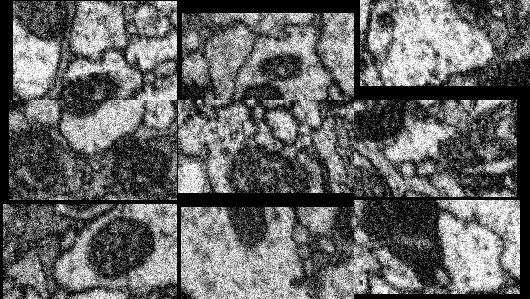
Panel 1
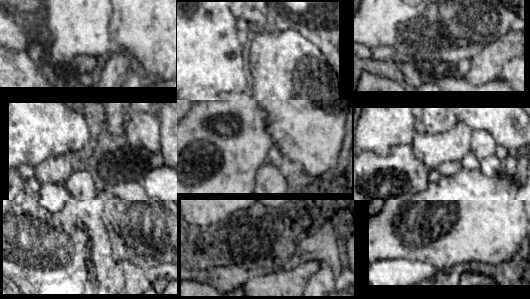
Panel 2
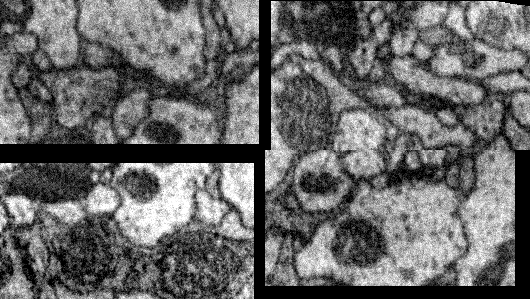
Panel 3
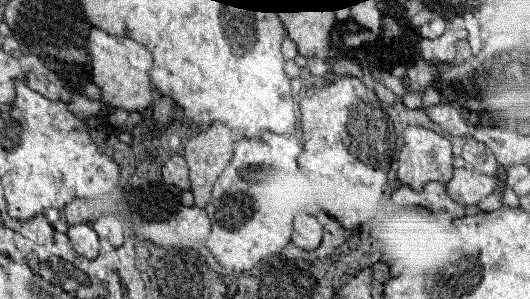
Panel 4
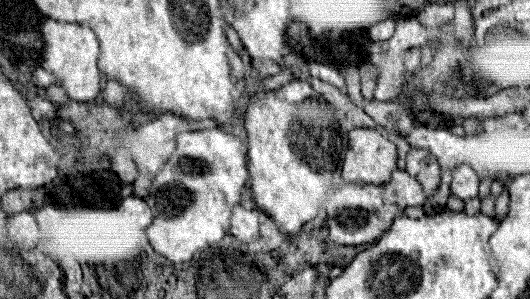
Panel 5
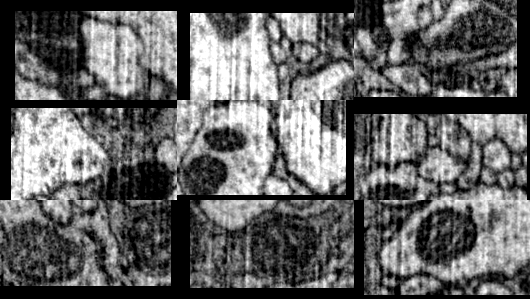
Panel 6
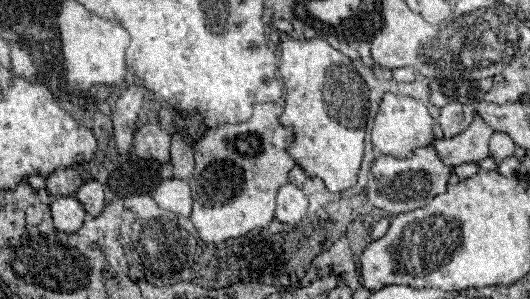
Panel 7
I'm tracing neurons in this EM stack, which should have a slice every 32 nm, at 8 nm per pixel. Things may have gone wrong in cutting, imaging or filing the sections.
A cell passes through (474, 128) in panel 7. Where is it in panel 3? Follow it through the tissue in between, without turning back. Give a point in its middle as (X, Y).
(362, 162)

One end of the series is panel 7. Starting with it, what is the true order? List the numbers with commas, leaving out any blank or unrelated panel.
7, 2, 1, 4, 6, 5, 3

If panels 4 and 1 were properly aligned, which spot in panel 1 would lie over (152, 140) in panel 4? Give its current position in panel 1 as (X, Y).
(524, 14)

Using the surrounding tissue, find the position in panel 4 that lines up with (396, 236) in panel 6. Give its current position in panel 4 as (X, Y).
(405, 273)

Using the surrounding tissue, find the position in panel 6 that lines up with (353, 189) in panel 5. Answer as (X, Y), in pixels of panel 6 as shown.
(385, 169)

